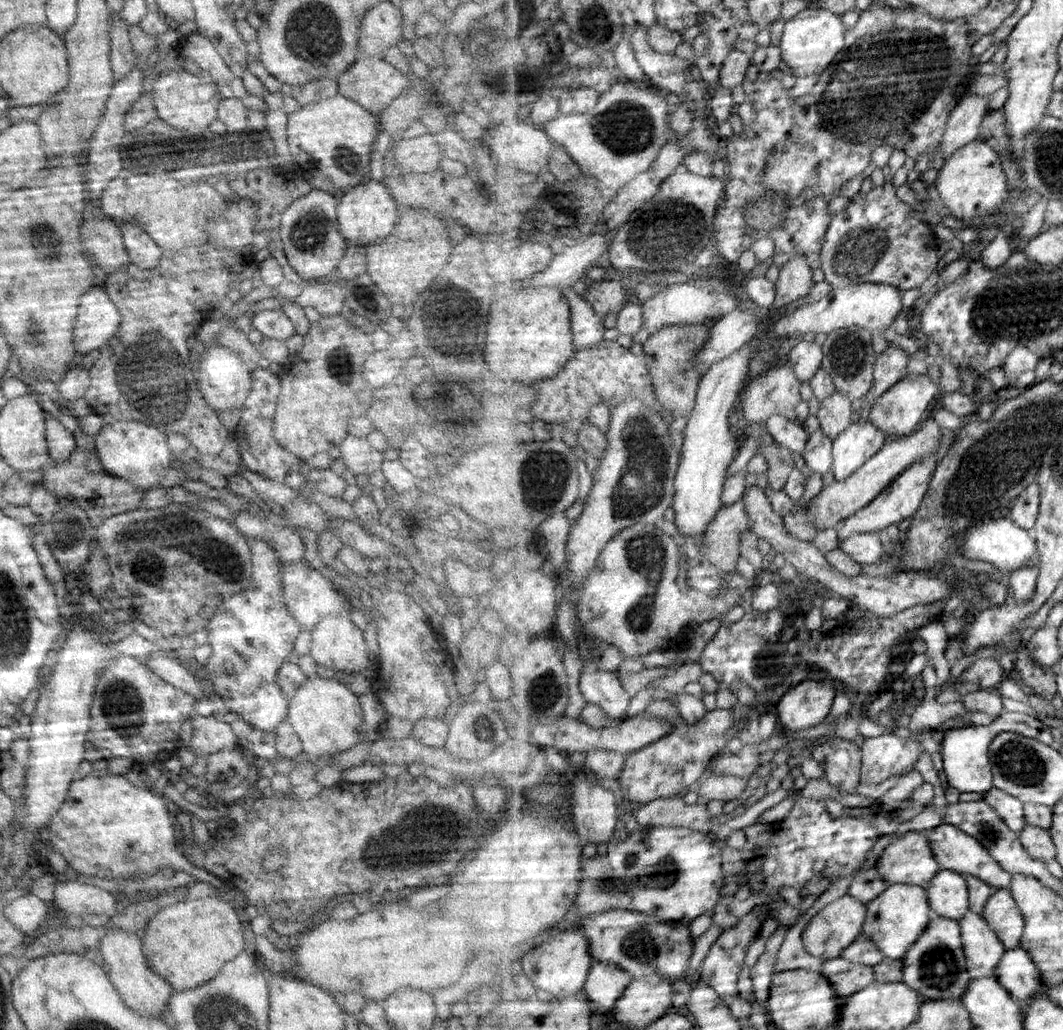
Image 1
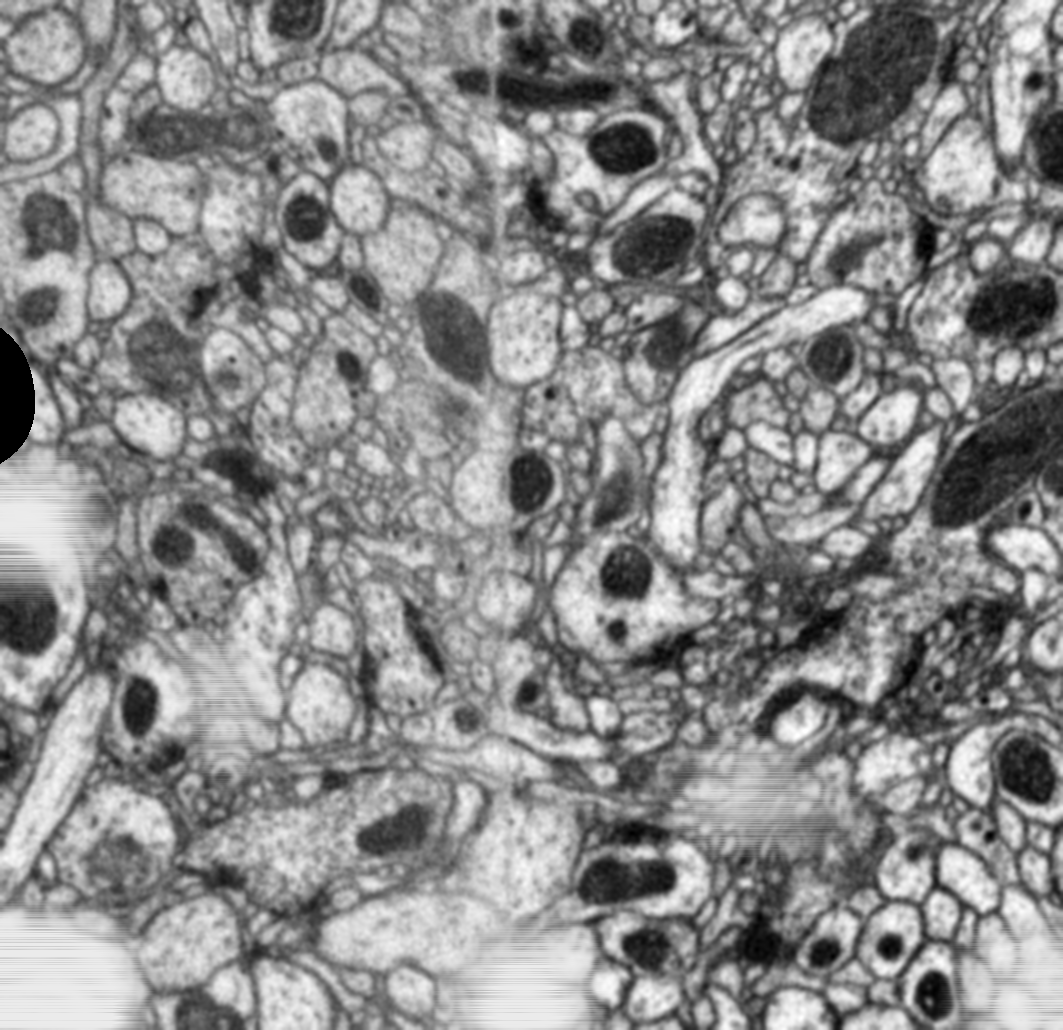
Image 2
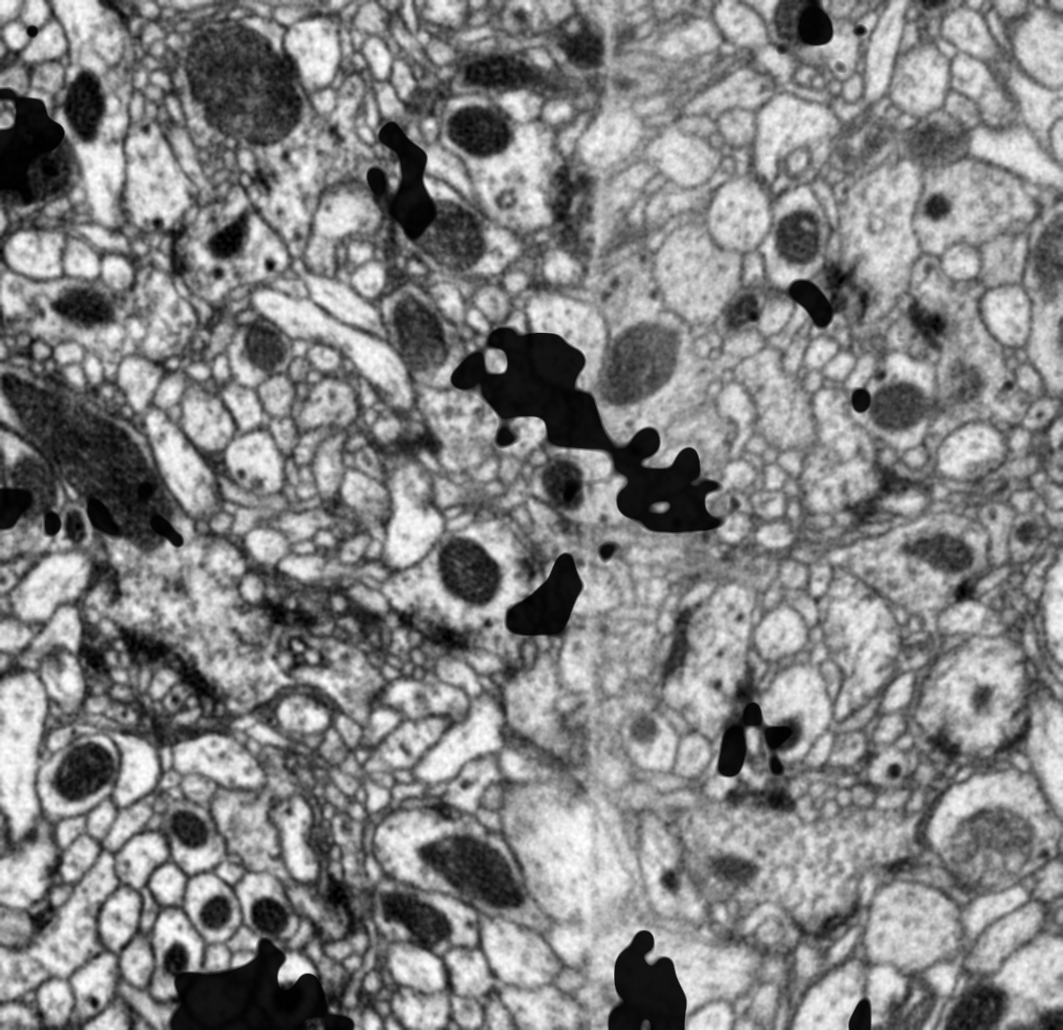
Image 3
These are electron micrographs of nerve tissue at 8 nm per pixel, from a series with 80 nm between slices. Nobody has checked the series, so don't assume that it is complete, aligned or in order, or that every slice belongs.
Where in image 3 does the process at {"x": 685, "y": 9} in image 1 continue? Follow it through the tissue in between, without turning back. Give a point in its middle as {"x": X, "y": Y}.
{"x": 438, "y": 3}

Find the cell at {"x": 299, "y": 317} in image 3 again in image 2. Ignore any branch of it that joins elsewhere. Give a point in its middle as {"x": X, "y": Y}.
{"x": 677, "y": 490}

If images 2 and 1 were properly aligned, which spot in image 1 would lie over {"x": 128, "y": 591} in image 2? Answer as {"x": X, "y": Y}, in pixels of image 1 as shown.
{"x": 97, "y": 605}

